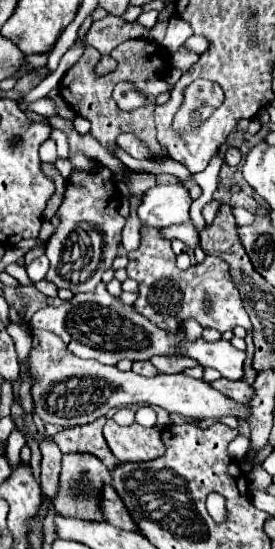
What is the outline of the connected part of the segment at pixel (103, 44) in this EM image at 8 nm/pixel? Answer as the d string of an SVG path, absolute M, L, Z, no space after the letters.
M104 17L100 21L94 21L90 31L86 33L86 45L96 47L102 55L110 55L110 51L120 45L122 41L128 41L132 37L150 37L148 29L140 23L128 23L122 17Z

